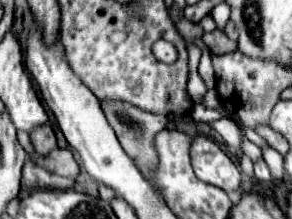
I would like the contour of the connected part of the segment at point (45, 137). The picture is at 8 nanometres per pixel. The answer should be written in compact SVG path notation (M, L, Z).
M42 125L42 127L34 129L30 133L30 139L40 155L48 155L52 149L56 149L56 137L54 137L54 131L50 125Z

